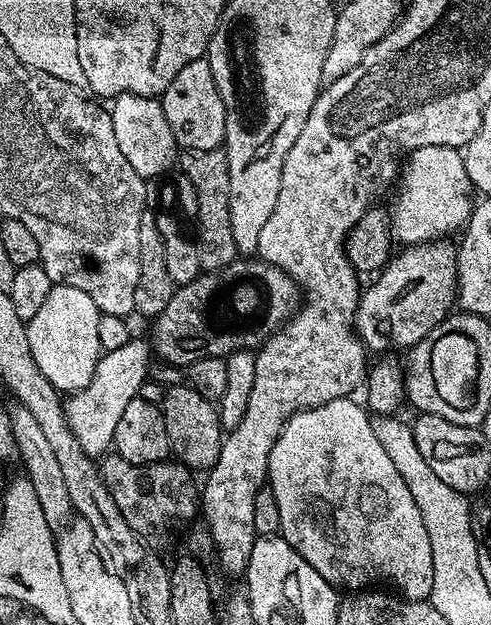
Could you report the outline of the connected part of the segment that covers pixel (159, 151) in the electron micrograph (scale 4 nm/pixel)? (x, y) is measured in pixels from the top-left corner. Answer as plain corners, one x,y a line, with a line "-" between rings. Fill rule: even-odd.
134,93
119,94
111,101
111,123
115,127
119,151
123,151
127,163
131,163
140,177
152,179
160,173
168,174
174,168
179,157
179,146
175,135
171,135
171,123
167,123
167,115
163,115
158,98

